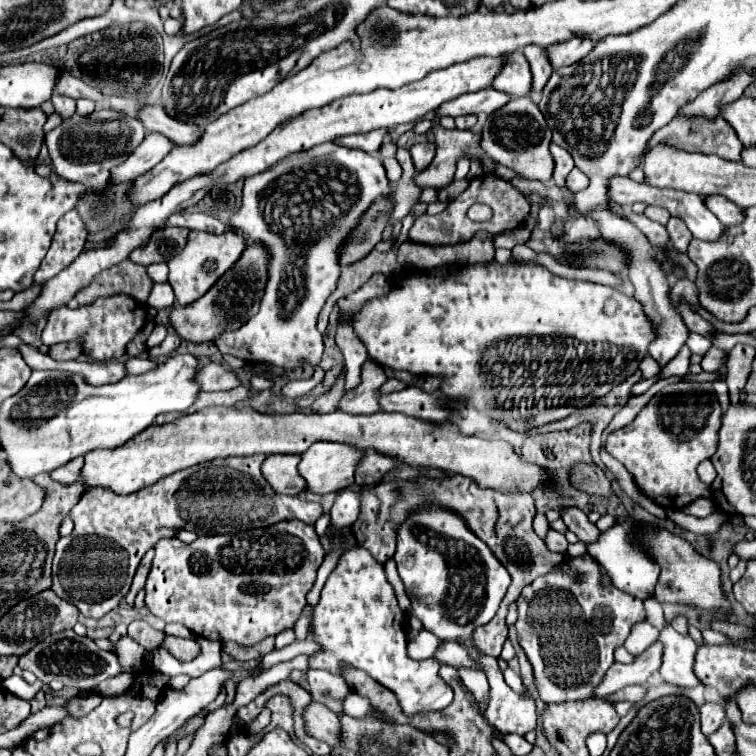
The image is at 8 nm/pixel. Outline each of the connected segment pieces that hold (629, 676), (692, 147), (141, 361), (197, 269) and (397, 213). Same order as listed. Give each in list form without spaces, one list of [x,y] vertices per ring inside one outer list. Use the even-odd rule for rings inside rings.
[[[651,644],[649,650],[635,656],[631,664],[619,664],[615,662],[613,668],[607,670],[601,684],[595,688],[595,696],[609,696],[619,692],[625,686],[639,686],[645,684],[647,678],[657,672],[661,666],[661,644]]]
[[[677,116],[677,118],[673,118],[667,126],[659,128],[659,130],[651,136],[651,140],[647,142],[647,148],[645,148],[643,154],[647,154],[647,152],[649,152],[653,146],[657,146],[657,144],[667,144],[667,146],[673,146],[673,148],[679,148],[679,150],[685,150],[685,152],[715,154],[715,156],[721,154],[719,158],[723,158],[723,160],[741,160],[739,156],[741,156],[741,148],[743,148],[743,144],[739,142],[735,130],[733,130],[721,116],[717,116],[717,118],[713,118],[713,120],[705,120],[705,118],[701,118],[701,116],[691,116],[691,118],[687,118],[687,116]]]
[[[129,358],[125,360],[125,376],[135,376],[141,372],[147,372],[149,368],[155,368],[155,364],[149,358]]]
[[[195,230],[189,232],[185,248],[169,262],[169,284],[175,292],[177,304],[187,306],[197,298],[201,298],[241,258],[245,248],[247,248],[245,240],[231,230],[219,236],[209,232],[195,232]]]
[[[397,148],[397,156],[402,168],[402,176],[393,196],[394,209],[391,214],[391,222],[395,223],[407,216],[412,207],[418,202],[421,190],[413,181],[415,166],[411,162],[411,154],[405,148]]]

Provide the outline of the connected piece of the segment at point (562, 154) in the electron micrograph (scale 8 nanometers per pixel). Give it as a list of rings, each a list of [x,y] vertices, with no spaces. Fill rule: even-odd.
[[[551,144],[551,154],[553,154],[553,158],[555,158],[553,180],[555,180],[555,184],[563,186],[567,174],[573,170],[573,158],[571,158],[571,154],[569,154],[567,150],[563,150],[563,148],[557,146],[557,144]]]

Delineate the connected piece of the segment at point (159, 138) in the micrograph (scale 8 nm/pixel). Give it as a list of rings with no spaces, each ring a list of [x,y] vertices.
[[[159,132],[147,134],[145,140],[141,142],[141,146],[137,146],[135,152],[129,156],[129,160],[125,164],[119,164],[117,168],[113,168],[113,184],[123,184],[129,180],[135,180],[139,174],[149,172],[173,148],[175,148],[175,144],[167,136],[163,136]]]

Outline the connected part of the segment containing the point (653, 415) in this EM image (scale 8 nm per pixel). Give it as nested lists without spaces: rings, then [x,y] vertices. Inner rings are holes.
[[[667,388],[657,392],[639,416],[625,428],[615,430],[607,438],[607,452],[615,456],[635,478],[637,486],[661,508],[681,510],[689,502],[709,496],[709,486],[695,472],[701,460],[717,450],[717,432],[721,428],[719,404],[675,406],[669,404]]]

